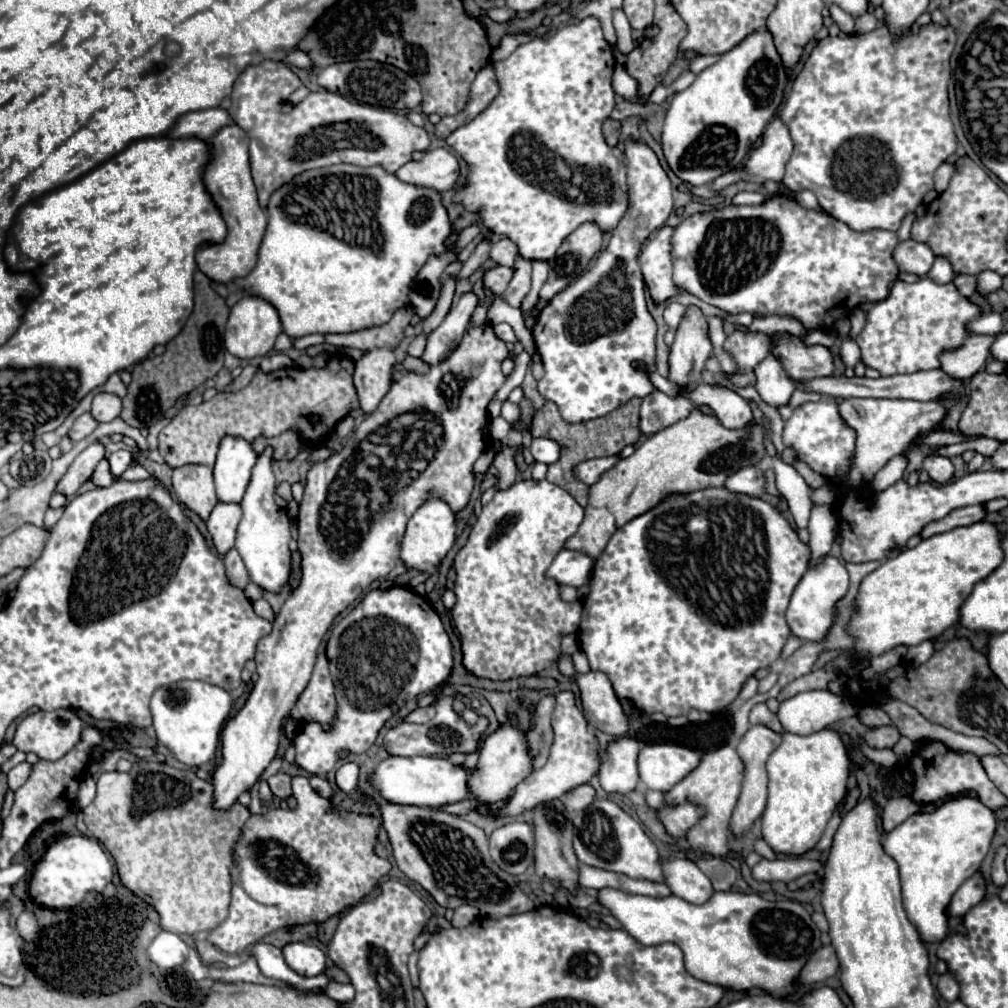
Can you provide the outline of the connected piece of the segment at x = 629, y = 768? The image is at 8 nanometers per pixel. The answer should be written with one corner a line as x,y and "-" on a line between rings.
621,737
609,743
599,769
599,783
607,793
629,793
637,787
637,755
639,745
635,739

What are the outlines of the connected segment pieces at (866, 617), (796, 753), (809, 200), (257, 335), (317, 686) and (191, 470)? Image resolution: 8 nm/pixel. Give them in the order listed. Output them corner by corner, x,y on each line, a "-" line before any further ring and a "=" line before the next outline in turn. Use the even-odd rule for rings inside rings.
981,521
973,527
957,527
947,533
933,535
923,539
917,547
901,551
899,555
889,557
879,569
869,573
861,585
855,599
855,613
851,615
847,633
855,641
855,649
869,655
883,655
897,645
917,645
925,639
941,635
945,629
959,621
959,607
973,591
975,583
983,581
991,571
995,571
1003,561
1001,537
995,525
=
823,729
811,735
785,733
781,745
767,761
769,797
761,817
765,843
781,855
799,857
811,851
823,835
827,821
845,795
849,757
845,743
835,731
=
801,191
801,193
795,193
795,199
797,199
797,203
801,203
801,207
805,207
805,209
815,209
815,211
821,211
821,205
817,203
817,197
815,197
811,191
=
245,295
235,307
231,307
231,313
225,325
225,347
231,355
239,359
253,359
259,355
267,355
273,349
279,333
281,333
281,321
275,307
261,297
=
321,653
307,687
299,695
295,709
291,709
291,717
299,721
319,721
323,725
329,725
329,719
333,719
333,711
335,691
329,675
329,661
325,653
=
189,465
173,471
173,493
177,501
197,513
203,521
211,515
217,505
213,487
213,469
205,465

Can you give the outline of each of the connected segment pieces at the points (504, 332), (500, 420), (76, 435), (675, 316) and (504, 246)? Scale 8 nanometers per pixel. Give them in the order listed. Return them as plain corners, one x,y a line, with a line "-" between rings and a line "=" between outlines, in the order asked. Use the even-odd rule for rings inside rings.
499,323
499,325
495,325
495,333
497,333
499,339
503,339
503,341
507,341
507,343
515,343
515,333
513,333
513,329
511,329
509,323
=
502,416
493,418
491,424
492,429
490,435
495,440
502,441
511,429
510,424
=
83,413
83,415
73,423
73,427
71,427
71,431
69,431
69,437
71,437
71,441
81,441
83,437
91,435
95,427
97,427
97,421
91,417
91,413
=
667,303
667,307
665,307
665,311
663,311
663,319
665,319
665,323
671,327
671,329
675,329
677,327
677,323
679,323
679,319
683,317
683,313
685,313
685,307
681,305
681,303
=
499,239
497,243
491,245
491,251
489,251
489,259
495,261
497,265
513,265
515,261
515,255
517,255
517,245
509,239

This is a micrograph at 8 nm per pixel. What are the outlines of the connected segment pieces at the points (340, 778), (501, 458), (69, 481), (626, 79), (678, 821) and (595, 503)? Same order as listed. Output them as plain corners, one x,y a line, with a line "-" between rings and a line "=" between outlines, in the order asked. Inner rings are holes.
343,763
337,769
337,785
345,793
353,793
357,789
357,777
359,777
359,767
355,763
=
503,447
503,451
499,451
493,459
493,467
499,473
499,489
501,491
509,489
515,483
515,477
517,477
517,467
513,461
515,451
517,449
513,449
513,447
=
99,441
91,443
85,451
81,451
81,453
75,457
75,461
71,463
71,467
67,469
67,473
65,473
63,479
59,481
57,491
65,493
67,497
75,495
77,489
93,475
97,463
99,463
103,457
105,457
105,447
103,447
=
617,63
615,73
613,73
613,89
619,97
623,97
625,101
635,101
635,93
637,93
637,81
633,81
627,73
625,67
621,63
=
685,803
685,807
663,807
659,811
659,819
669,835
681,839
685,837
685,831
697,821
697,807
689,807
689,803
=
693,409
687,419
681,419
643,441
631,457
619,459
595,485
589,487
585,517
577,533
565,541
565,549
581,551
597,561
617,527
651,511
669,495
687,495
699,489
723,487
725,479
741,467
769,467
763,433
765,431
759,423
745,431
729,431
717,421
717,417
701,415
701,411

